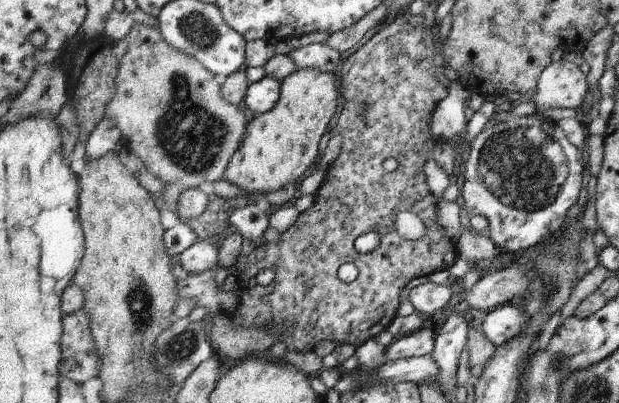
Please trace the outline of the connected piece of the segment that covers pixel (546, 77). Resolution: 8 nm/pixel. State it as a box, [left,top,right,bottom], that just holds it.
[529,61,587,109]

